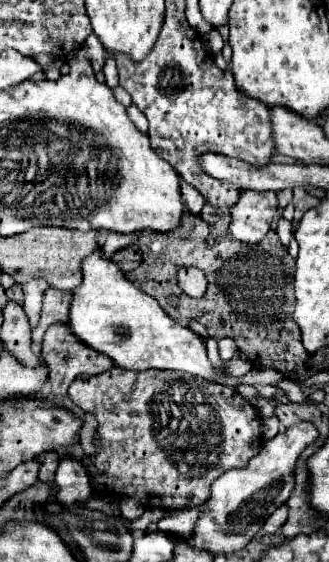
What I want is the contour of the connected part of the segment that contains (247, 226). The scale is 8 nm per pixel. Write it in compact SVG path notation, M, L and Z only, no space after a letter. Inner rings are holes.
M242 191L238 203L232 207L230 235L244 243L258 243L270 231L272 219L278 215L278 199L274 191Z

